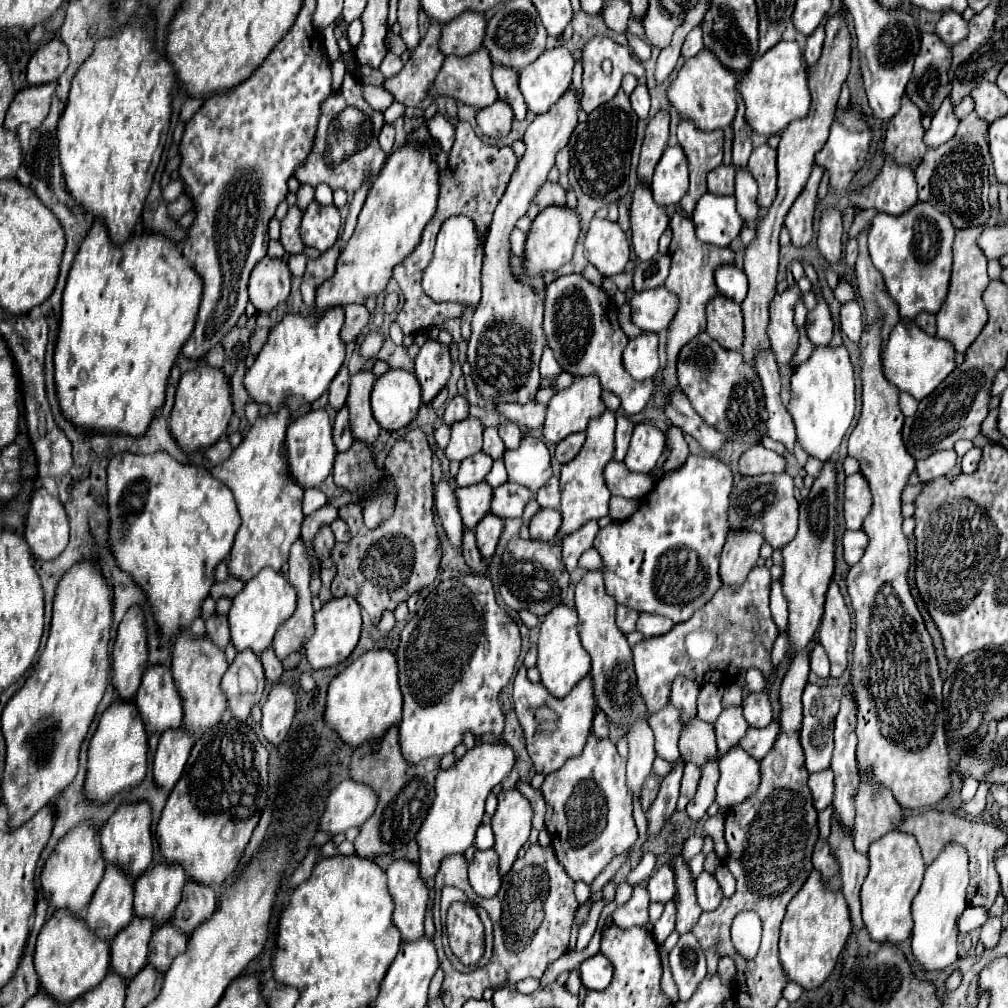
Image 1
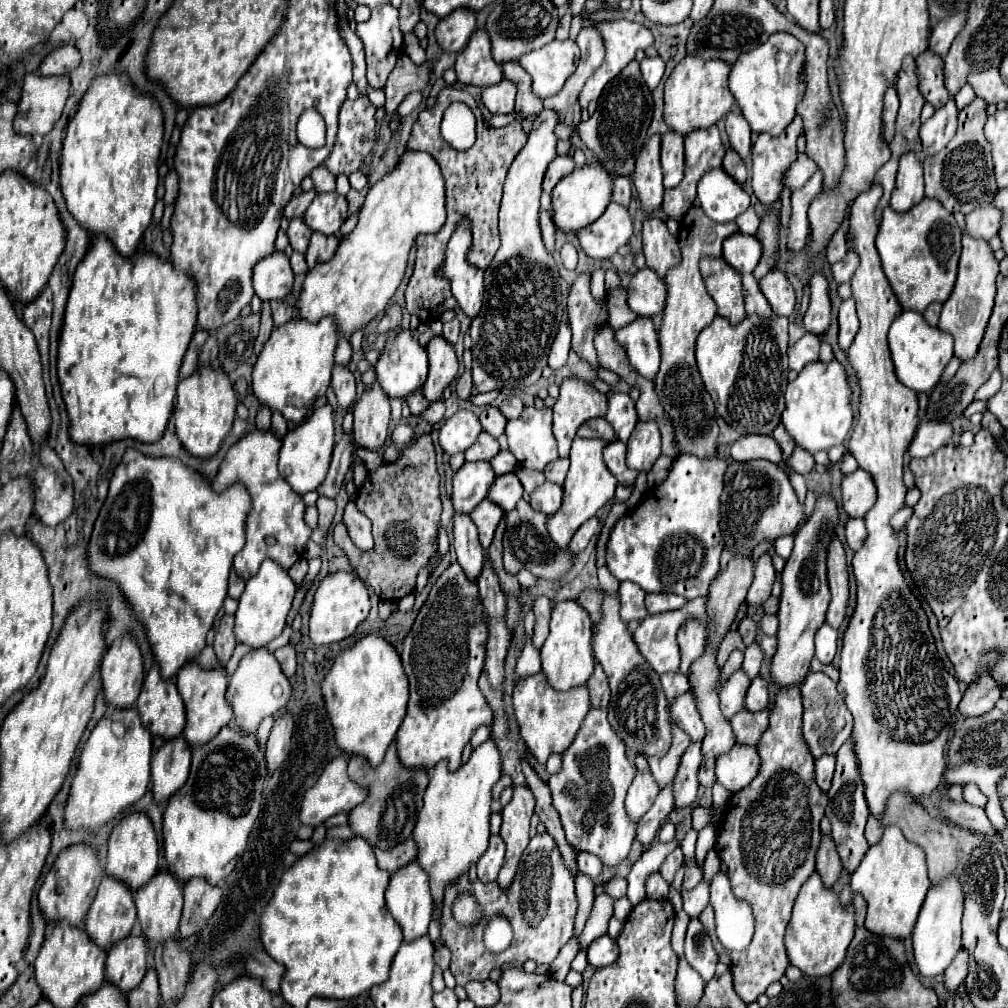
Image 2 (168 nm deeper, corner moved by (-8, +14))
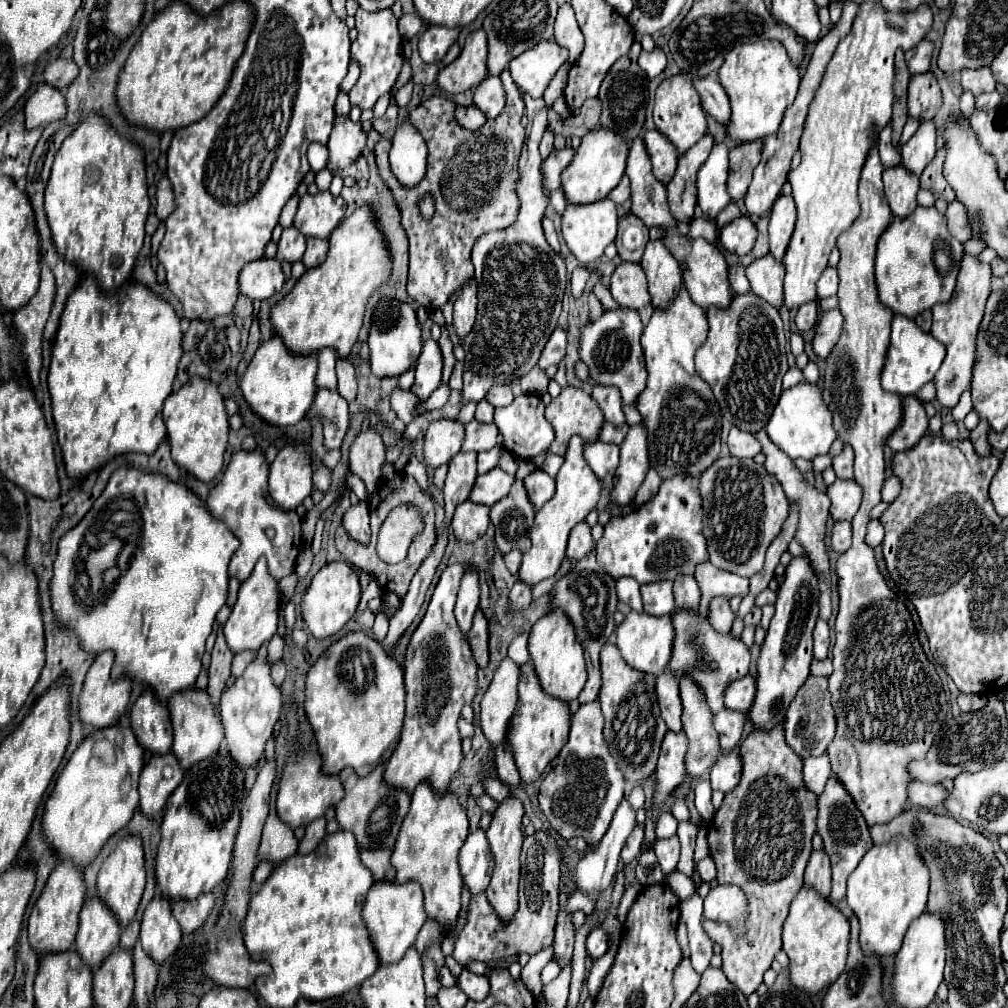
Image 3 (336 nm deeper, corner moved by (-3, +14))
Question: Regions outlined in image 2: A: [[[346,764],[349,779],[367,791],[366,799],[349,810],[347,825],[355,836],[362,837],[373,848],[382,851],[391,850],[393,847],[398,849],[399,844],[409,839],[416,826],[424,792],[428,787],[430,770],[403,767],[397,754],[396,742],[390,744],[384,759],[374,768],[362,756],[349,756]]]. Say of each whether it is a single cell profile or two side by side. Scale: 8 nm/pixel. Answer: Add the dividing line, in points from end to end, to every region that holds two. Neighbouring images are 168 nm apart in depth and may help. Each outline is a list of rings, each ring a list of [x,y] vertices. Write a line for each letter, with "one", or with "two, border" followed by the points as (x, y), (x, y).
A: one

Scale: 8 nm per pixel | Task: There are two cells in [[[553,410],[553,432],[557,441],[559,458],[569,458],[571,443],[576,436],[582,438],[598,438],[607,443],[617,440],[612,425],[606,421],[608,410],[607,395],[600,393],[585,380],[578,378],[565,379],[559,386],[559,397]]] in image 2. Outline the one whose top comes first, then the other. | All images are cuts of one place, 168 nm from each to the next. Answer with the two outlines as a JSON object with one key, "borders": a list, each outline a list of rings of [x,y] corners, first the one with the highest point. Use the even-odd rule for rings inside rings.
{"borders":[[[[565,379],[559,386],[559,397],[553,410],[553,432],[559,458],[569,458],[571,443],[584,422],[605,418],[607,395],[600,393],[585,380]]],[[[595,418],[583,423],[577,431],[577,436],[582,438],[598,438],[607,443],[617,440],[616,433],[612,425],[606,421],[606,418]]]]}

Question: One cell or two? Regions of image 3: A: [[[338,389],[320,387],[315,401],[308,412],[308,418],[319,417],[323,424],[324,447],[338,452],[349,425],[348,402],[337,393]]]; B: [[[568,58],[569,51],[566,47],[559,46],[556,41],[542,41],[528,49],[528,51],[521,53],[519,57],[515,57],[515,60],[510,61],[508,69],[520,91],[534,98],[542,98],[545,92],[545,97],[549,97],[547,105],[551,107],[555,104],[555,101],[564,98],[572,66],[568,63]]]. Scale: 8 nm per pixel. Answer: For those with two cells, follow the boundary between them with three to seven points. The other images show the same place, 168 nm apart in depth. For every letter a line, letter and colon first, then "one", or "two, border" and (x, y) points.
A: one
B: two, border (567, 63), (564, 63), (554, 73), (544, 91)

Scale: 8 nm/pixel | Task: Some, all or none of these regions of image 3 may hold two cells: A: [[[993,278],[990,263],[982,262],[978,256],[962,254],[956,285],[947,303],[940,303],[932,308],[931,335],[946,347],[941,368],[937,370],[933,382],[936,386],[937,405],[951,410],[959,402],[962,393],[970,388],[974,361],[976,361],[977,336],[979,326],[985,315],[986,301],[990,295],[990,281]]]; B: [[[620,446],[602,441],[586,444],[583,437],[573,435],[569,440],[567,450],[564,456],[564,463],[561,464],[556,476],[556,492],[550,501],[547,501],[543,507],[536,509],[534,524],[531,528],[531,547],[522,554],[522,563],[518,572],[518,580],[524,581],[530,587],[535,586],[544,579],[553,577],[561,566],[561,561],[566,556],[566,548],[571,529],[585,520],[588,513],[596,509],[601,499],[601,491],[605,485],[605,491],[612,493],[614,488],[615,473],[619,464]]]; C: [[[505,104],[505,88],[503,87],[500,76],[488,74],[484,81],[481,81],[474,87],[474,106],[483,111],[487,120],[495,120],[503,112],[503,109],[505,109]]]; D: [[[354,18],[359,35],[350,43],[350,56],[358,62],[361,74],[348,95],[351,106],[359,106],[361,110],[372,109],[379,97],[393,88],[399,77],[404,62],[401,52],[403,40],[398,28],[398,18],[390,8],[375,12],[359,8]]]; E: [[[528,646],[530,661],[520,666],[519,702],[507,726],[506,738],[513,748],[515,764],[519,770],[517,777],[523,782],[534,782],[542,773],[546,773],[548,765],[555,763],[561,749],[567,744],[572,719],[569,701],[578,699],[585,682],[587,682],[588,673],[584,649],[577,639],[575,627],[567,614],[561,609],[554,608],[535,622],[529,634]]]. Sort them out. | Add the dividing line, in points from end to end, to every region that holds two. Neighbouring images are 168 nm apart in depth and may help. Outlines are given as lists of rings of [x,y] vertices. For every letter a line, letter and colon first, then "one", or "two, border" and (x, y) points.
A: one
B: two, border (586, 444), (583, 447), (584, 459), (591, 471), (603, 484)
C: one
D: one
E: two, border (530, 659), (541, 688), (548, 694), (568, 702)

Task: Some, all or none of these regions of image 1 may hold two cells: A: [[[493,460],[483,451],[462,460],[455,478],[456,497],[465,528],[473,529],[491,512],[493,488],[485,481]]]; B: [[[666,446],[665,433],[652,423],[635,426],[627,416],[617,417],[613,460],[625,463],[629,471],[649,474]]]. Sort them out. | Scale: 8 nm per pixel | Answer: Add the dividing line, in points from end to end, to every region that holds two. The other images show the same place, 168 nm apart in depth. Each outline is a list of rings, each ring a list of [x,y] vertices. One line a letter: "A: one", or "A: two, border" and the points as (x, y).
A: two, border (484, 480), (467, 486), (456, 487)
B: two, border (635, 426), (628, 444), (623, 462)

